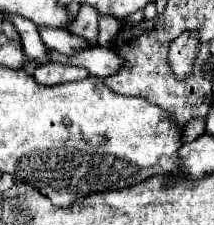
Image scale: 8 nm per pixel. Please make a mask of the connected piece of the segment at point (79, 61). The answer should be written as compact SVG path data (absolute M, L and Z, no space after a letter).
M105 46L87 48L87 50L81 50L81 52L73 54L73 56L65 56L57 50L49 50L47 56L49 56L49 62L53 62L53 64L87 68L89 74L99 76L99 78L115 74L121 68L121 60L119 60L119 54L115 52L115 48L105 48Z

